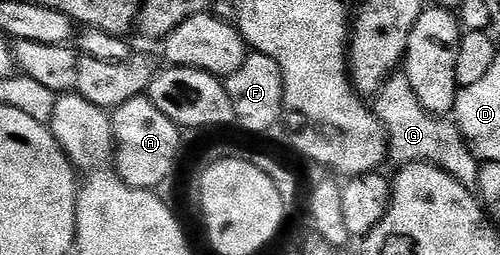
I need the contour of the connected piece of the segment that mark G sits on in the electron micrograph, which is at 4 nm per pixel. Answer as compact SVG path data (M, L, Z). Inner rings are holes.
M394 72L389 80L382 85L381 92L376 94L374 101L377 102L372 102L371 108L377 114L378 119L381 120L381 126L385 128L388 156L392 160L394 157L398 166L413 165L416 161L425 161L429 165L438 165L440 169L447 171L447 175L451 175L456 181L463 183L463 187L476 190L479 171L481 170L477 156L471 152L465 137L459 132L452 120L442 119L440 116L425 110L423 103L419 103L419 99L415 95L411 83L406 79L404 72Z

